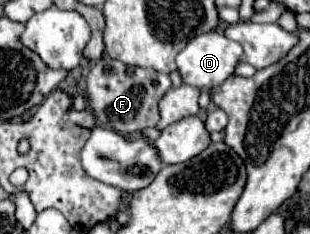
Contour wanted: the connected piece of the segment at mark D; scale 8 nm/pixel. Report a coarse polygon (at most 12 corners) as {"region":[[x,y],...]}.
{"region":[[218,31],[176,55],[182,83],[214,89],[234,73],[242,45]]}

